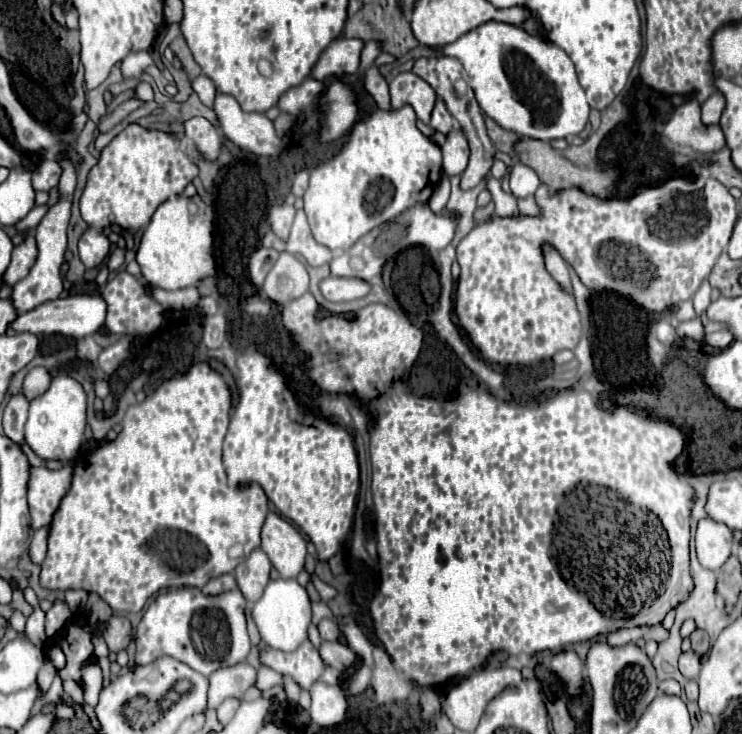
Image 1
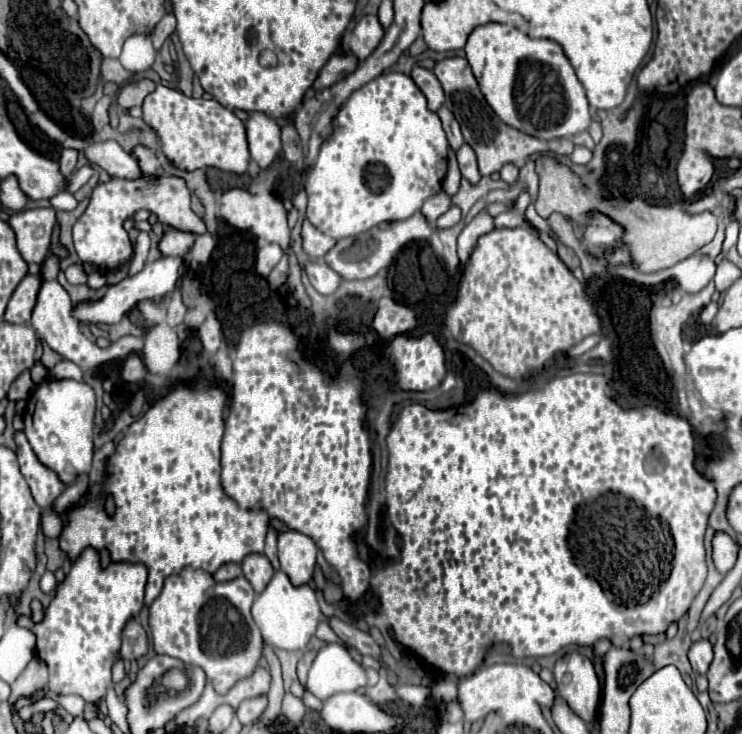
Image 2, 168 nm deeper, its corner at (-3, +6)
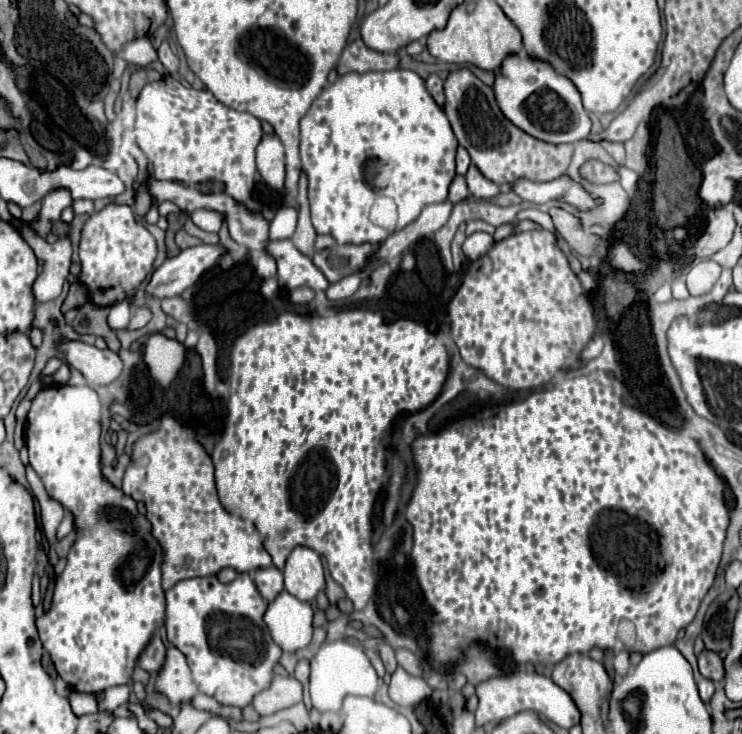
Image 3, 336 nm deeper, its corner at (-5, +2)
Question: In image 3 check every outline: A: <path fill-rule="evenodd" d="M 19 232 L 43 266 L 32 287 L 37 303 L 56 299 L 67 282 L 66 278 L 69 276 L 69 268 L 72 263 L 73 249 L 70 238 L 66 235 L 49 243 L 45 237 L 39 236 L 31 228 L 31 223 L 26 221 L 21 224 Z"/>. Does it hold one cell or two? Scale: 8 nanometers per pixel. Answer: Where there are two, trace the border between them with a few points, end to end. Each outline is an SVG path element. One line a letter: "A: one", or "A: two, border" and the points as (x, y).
A: one

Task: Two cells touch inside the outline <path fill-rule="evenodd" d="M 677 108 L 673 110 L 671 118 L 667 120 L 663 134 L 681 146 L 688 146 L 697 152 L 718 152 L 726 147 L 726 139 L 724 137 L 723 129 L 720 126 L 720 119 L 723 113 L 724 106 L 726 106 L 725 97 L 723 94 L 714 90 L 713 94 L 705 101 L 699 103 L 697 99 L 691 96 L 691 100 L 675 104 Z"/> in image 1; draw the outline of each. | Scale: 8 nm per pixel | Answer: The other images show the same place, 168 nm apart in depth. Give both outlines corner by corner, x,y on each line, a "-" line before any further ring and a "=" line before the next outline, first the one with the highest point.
715,89
713,94
701,105
703,124
715,125
720,123
724,106
726,106
725,97
=
691,96
691,100
675,104
671,118
667,120
663,134
681,146
688,146
697,152
718,152
726,147
726,139
720,123
703,124
701,105

